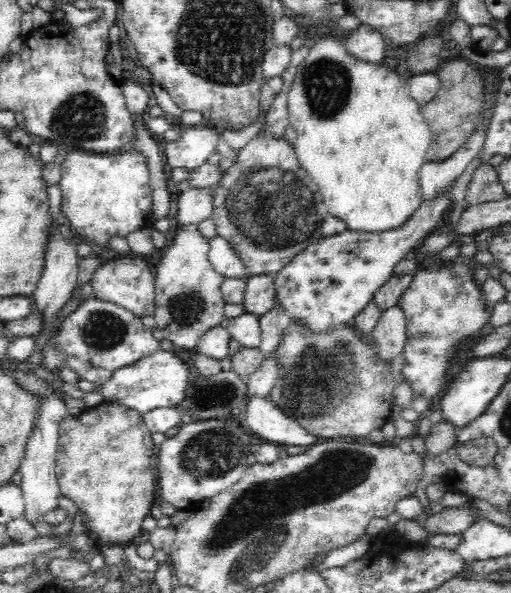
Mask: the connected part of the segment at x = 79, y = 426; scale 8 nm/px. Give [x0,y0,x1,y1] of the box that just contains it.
[55,400,156,546]

